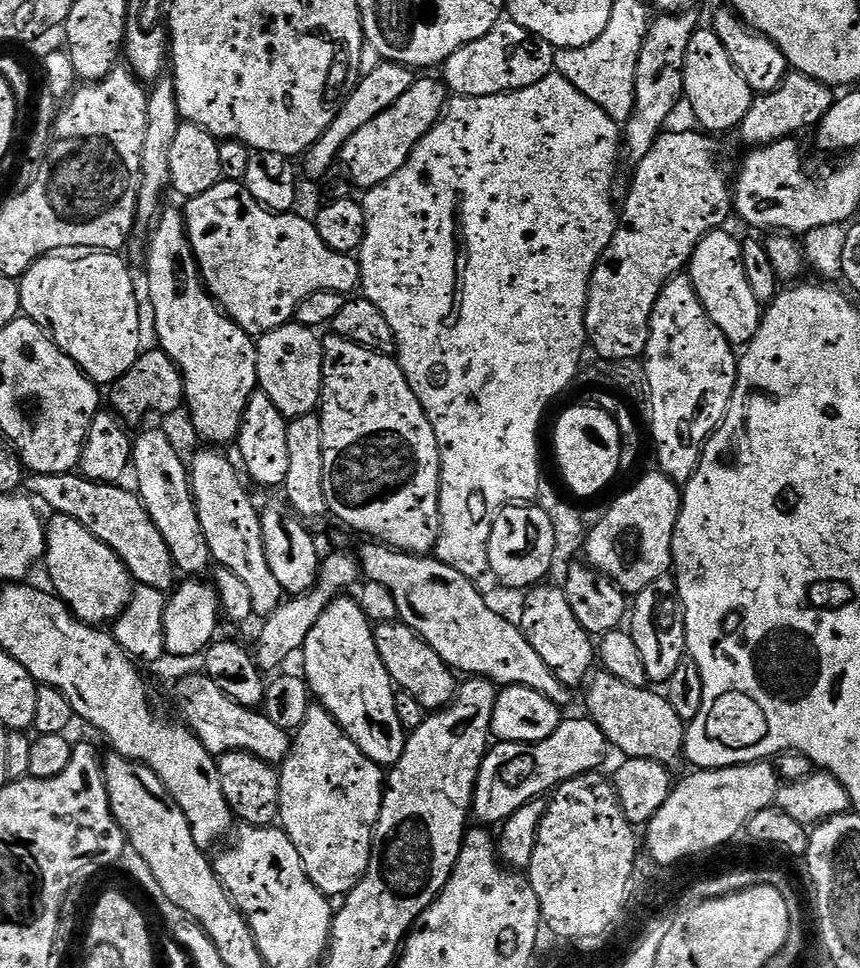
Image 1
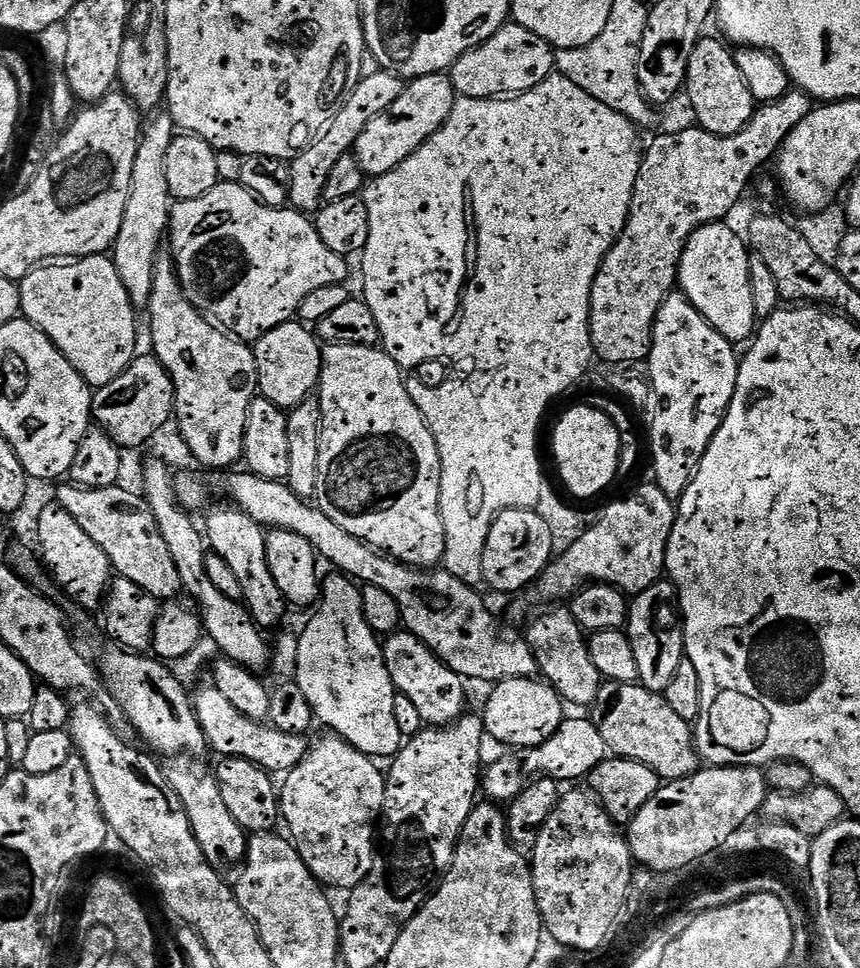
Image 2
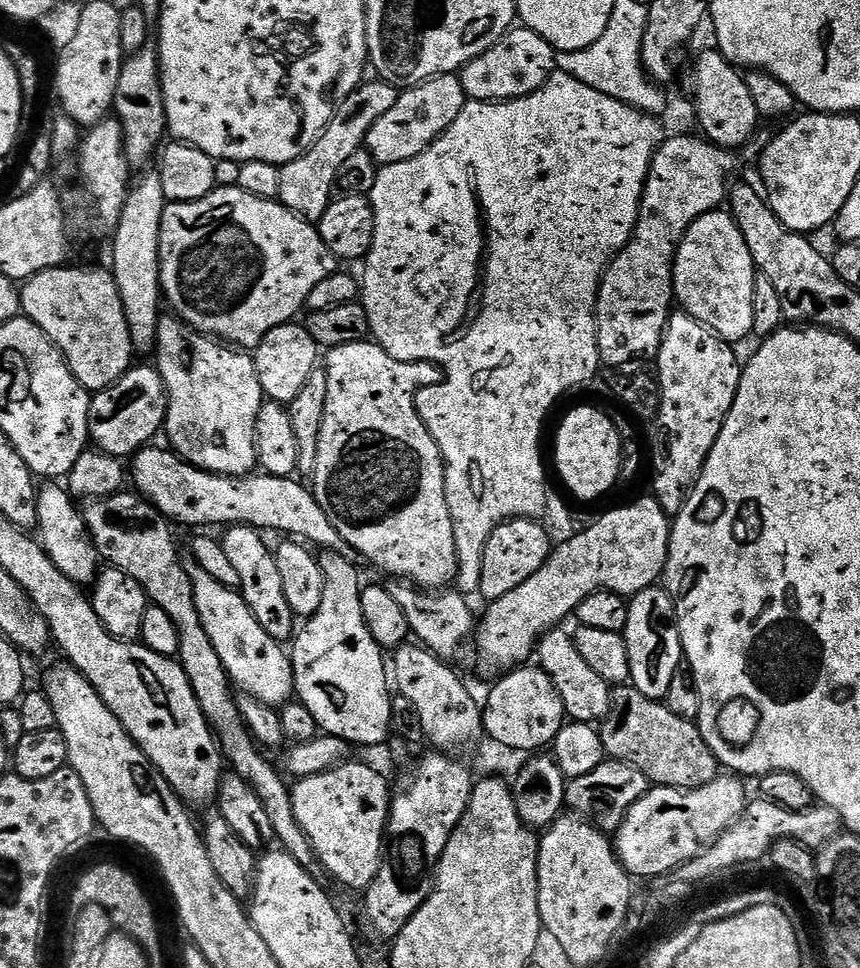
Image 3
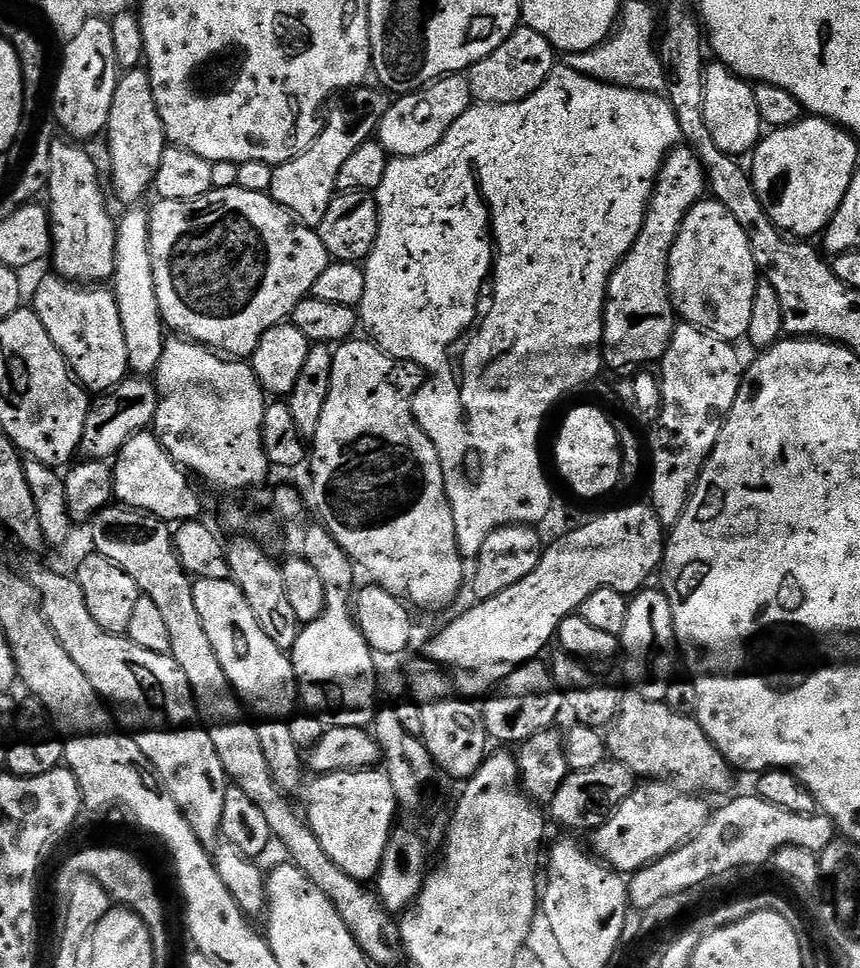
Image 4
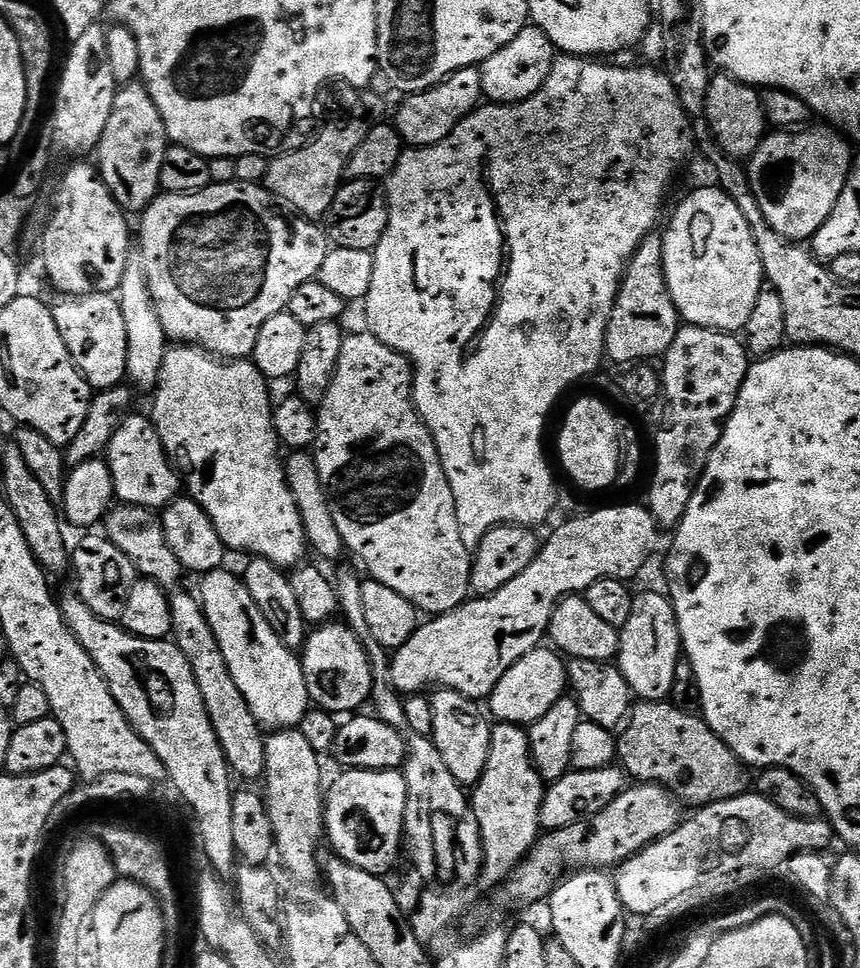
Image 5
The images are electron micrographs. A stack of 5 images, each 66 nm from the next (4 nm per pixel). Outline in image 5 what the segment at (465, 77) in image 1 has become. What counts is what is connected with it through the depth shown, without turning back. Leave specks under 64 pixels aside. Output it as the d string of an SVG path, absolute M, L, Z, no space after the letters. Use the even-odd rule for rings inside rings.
M525 26L512 42L506 42L502 50L490 54L479 65L483 99L494 104L521 104L529 100L546 82L557 55L558 50L541 28Z

